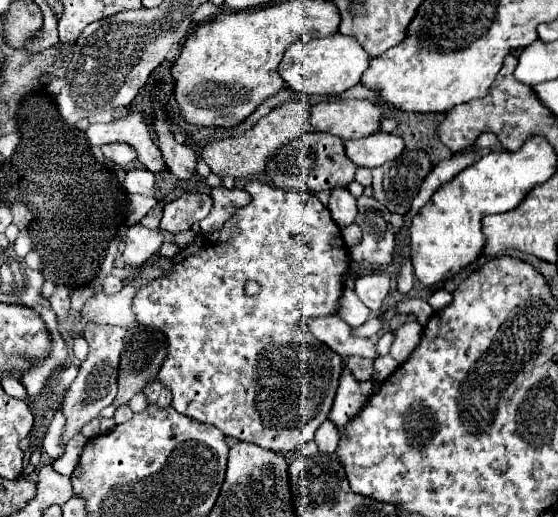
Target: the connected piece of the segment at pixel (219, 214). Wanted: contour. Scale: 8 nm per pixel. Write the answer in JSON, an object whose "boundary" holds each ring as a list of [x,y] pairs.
{"boundary":[[[218,186],[218,188],[212,188],[210,196],[214,200],[214,208],[210,210],[208,218],[204,218],[192,226],[192,230],[196,234],[206,234],[206,232],[220,228],[228,220],[230,214],[234,214],[240,206],[246,206],[250,202],[248,192],[238,190],[238,188],[228,190],[224,186]]]}

